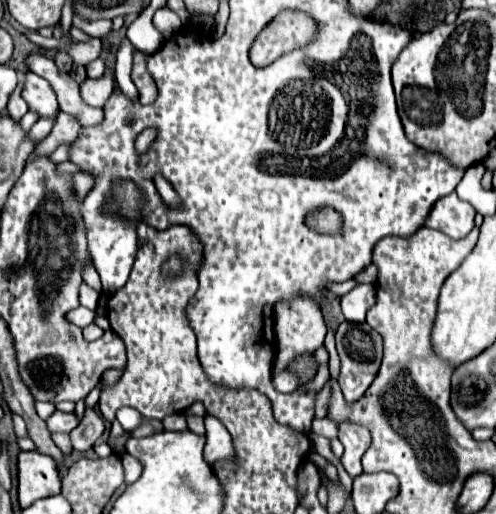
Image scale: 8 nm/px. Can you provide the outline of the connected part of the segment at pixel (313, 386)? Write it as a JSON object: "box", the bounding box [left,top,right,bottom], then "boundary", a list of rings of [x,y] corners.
{"box":[298,366,328,392],"boundary":[[[320,366],[318,368],[318,374],[310,380],[310,382],[306,382],[306,384],[302,384],[302,386],[298,386],[300,390],[298,392],[304,392],[304,390],[312,390],[312,392],[320,392],[322,388],[324,388],[324,384],[326,384],[326,380],[328,380],[328,366]]]}

